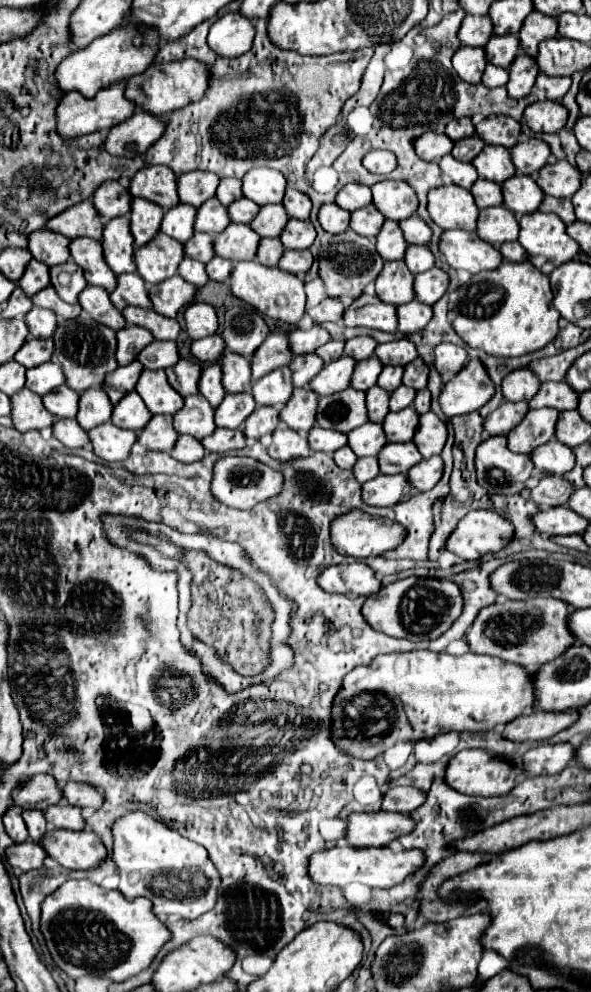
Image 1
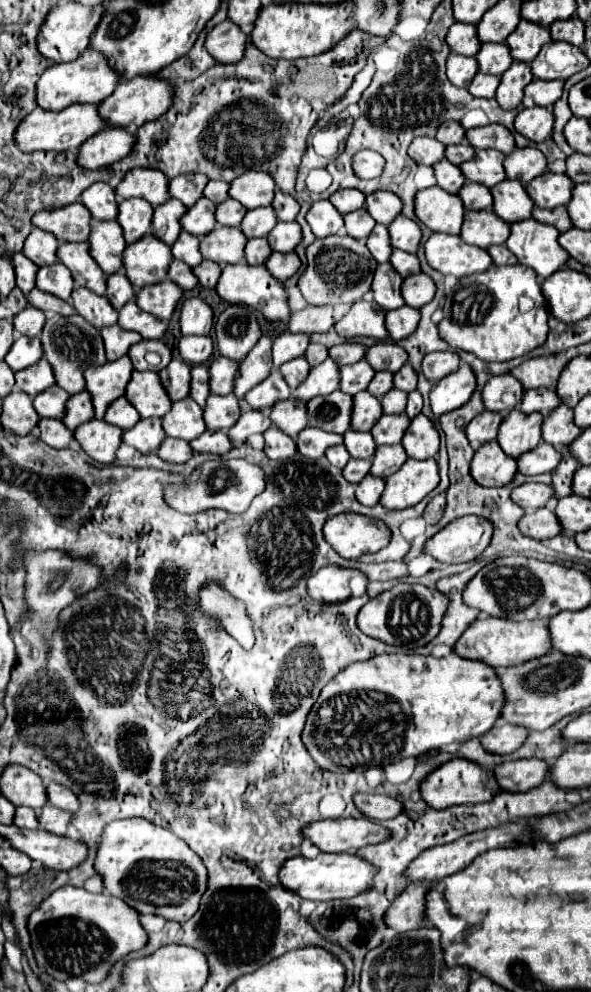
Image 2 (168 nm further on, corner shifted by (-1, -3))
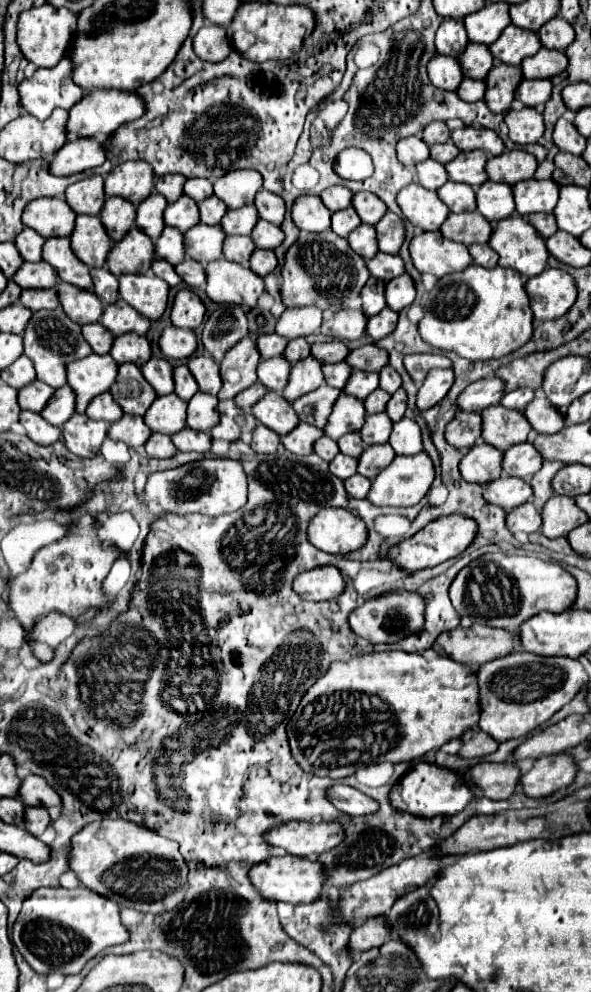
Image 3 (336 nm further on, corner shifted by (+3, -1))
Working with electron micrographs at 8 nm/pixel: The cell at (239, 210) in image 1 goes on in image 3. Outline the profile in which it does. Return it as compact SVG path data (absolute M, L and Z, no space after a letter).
M208 197L204 201L198 203L198 211L200 211L200 221L206 225L218 225L220 219L224 217L224 213L228 211L228 207L218 199L218 197Z

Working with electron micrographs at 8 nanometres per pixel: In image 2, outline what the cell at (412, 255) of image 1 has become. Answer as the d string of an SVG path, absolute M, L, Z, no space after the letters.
M394 251L392 257L390 257L390 263L392 263L392 267L394 267L400 275L404 275L404 277L420 273L420 261L418 261L418 257L412 255L412 253Z

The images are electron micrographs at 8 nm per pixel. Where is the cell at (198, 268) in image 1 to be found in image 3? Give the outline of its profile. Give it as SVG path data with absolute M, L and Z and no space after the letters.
M154 259L154 261L152 261L152 271L154 271L154 275L156 275L156 277L164 279L170 287L176 287L176 285L180 285L180 283L182 283L180 275L174 271L174 267L172 267L168 261Z

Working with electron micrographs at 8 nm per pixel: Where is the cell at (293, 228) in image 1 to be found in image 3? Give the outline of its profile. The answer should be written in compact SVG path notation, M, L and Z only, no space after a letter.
M258 219L256 227L252 229L252 241L256 241L256 247L260 249L274 249L276 245L282 243L282 239L284 239L282 229L264 219Z

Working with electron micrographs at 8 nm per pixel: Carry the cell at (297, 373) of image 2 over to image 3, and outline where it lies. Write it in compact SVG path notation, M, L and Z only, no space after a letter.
M272 357L266 361L260 361L258 365L258 381L274 393L282 393L282 389L288 383L288 375L290 375L292 365L286 361L286 357Z

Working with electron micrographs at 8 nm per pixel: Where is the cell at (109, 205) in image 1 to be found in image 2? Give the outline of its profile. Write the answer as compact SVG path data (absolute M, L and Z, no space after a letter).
M94 183L82 193L82 203L88 207L92 213L92 219L96 221L106 221L106 219L116 219L118 211L118 201L116 193L108 183Z

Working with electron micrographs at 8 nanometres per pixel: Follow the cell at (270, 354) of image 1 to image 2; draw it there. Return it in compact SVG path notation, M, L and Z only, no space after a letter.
M268 335L260 337L260 343L246 355L240 363L240 373L236 379L236 397L244 397L254 385L262 383L272 371L272 339Z

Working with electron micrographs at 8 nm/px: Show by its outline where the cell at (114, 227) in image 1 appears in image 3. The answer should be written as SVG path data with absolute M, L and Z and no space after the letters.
M94 215L76 217L70 241L74 255L88 267L102 267L106 263L108 249L112 247L112 239L108 237L100 217Z

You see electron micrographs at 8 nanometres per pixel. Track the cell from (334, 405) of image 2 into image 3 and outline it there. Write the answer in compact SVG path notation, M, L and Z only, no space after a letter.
M322 385L316 391L310 391L310 393L302 395L300 399L296 399L292 403L292 407L294 407L300 421L322 429L332 413L332 405L338 399L338 395L340 395L340 389Z

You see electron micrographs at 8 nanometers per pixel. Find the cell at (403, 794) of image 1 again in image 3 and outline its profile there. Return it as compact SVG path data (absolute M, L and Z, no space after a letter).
M332 785L328 791L326 791L326 799L338 809L342 811L344 815L368 815L368 813L374 813L378 809L378 803L374 799L370 799L368 795L364 795L362 791L354 789L354 787L348 787L348 785Z

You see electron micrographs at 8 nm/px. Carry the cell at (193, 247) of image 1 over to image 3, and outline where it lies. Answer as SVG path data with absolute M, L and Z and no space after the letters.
M164 227L162 235L158 237L158 241L154 245L154 253L156 253L156 257L170 261L170 265L178 265L180 261L184 261L186 253L184 253L184 245L182 245L182 233L174 227Z

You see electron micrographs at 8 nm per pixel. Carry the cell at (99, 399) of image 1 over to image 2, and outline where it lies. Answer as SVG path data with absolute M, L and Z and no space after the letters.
M82 391L82 393L76 393L68 399L66 403L66 415L62 419L62 423L74 431L78 425L82 423L88 423L92 421L92 397L88 395L88 391Z

